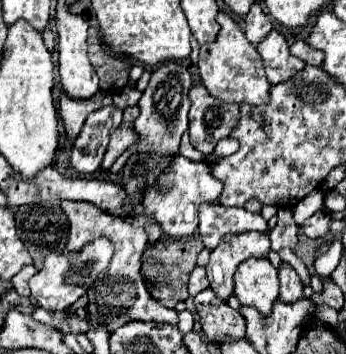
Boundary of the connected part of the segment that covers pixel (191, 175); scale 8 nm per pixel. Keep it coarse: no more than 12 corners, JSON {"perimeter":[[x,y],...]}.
{"perimeter":[[181,155],[141,215],[173,239],[195,235],[199,207],[223,185],[209,163]]}

